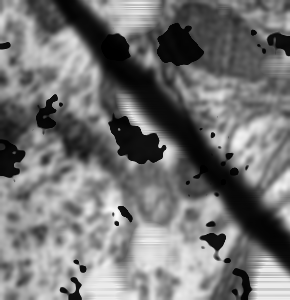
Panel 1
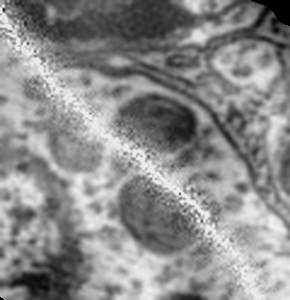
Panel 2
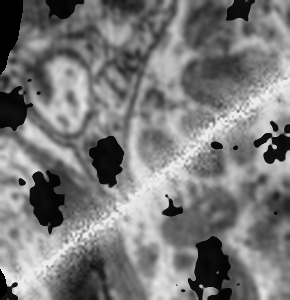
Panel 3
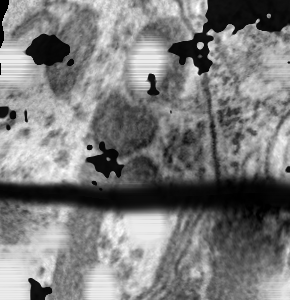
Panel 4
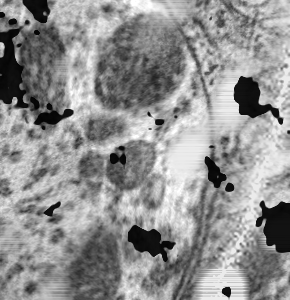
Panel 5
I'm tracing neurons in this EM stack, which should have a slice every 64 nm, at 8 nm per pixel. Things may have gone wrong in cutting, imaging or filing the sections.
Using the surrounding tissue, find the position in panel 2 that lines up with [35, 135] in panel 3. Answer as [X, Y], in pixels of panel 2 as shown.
[224, 28]

